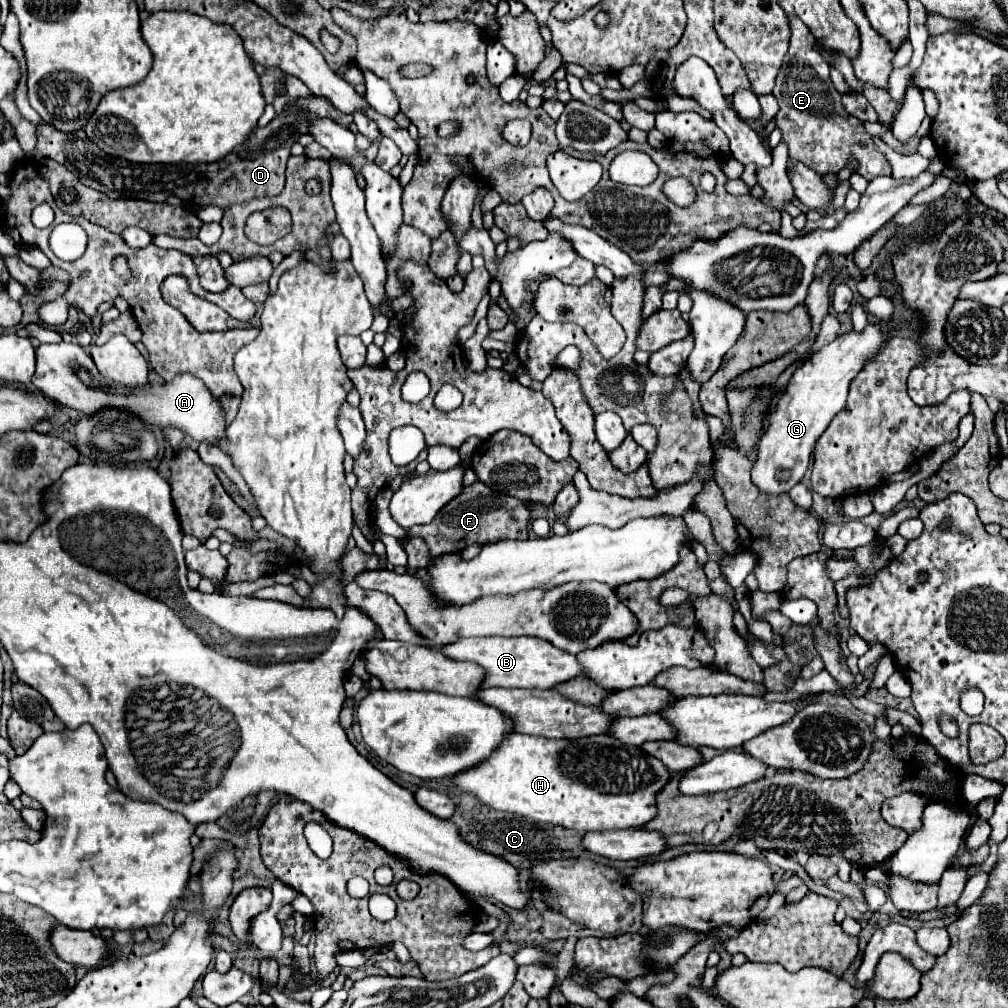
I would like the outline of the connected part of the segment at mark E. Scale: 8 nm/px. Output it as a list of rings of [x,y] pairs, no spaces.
[[[788,18],[790,22],[790,48],[788,48],[788,54],[784,58],[784,64],[776,76],[776,86],[774,86],[774,96],[778,98],[780,102],[780,110],[776,114],[776,126],[784,132],[784,142],[788,144],[788,150],[790,150],[790,160],[788,160],[788,166],[792,162],[802,162],[806,164],[808,168],[812,168],[814,172],[818,174],[826,174],[826,172],[838,172],[846,162],[848,158],[856,158],[858,160],[858,174],[862,174],[866,180],[872,180],[876,176],[888,176],[890,174],[890,164],[886,162],[884,154],[880,154],[872,140],[870,140],[870,134],[866,134],[866,130],[862,128],[862,124],[858,122],[858,118],[850,116],[844,108],[842,108],[842,94],[834,88],[832,80],[830,80],[830,66],[828,62],[822,58],[822,54],[816,50],[816,40],[814,40],[814,34],[810,32],[810,28],[800,20],[800,18]]]

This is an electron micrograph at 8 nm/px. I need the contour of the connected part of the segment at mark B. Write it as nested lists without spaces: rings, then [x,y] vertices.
[[[488,636],[488,638],[462,638],[454,644],[442,646],[442,654],[452,660],[474,662],[484,668],[482,688],[554,688],[560,682],[566,682],[574,676],[582,674],[582,666],[578,666],[576,656],[552,646],[548,640],[534,636]]]

